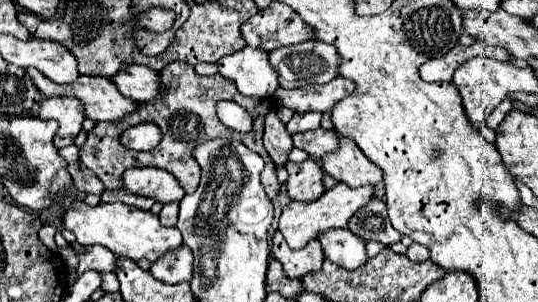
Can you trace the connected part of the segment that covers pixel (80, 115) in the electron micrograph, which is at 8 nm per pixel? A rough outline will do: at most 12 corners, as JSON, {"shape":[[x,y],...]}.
{"shape":[[47,97],[39,119],[57,119],[55,147],[75,143],[85,107],[73,97]]}

